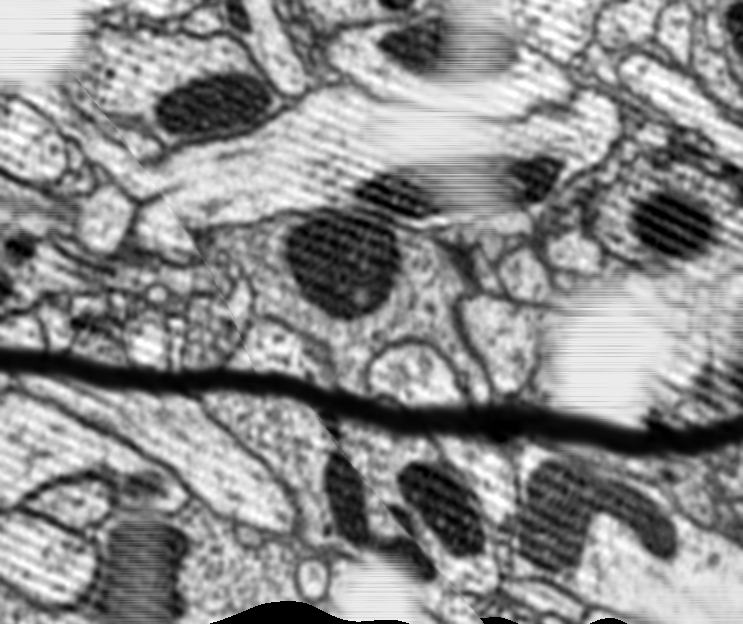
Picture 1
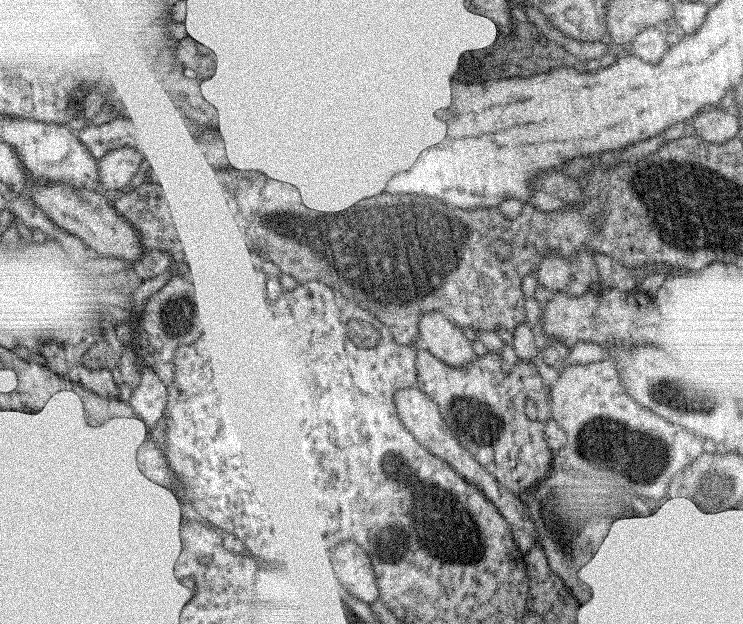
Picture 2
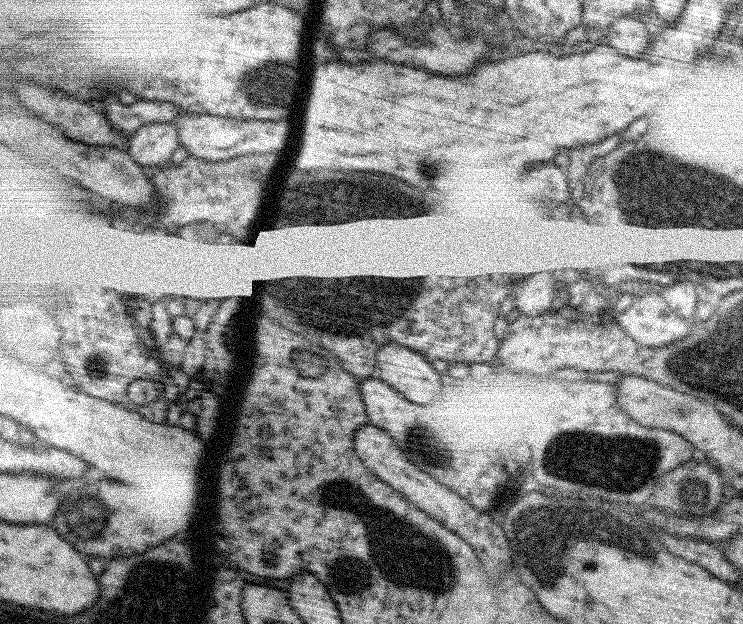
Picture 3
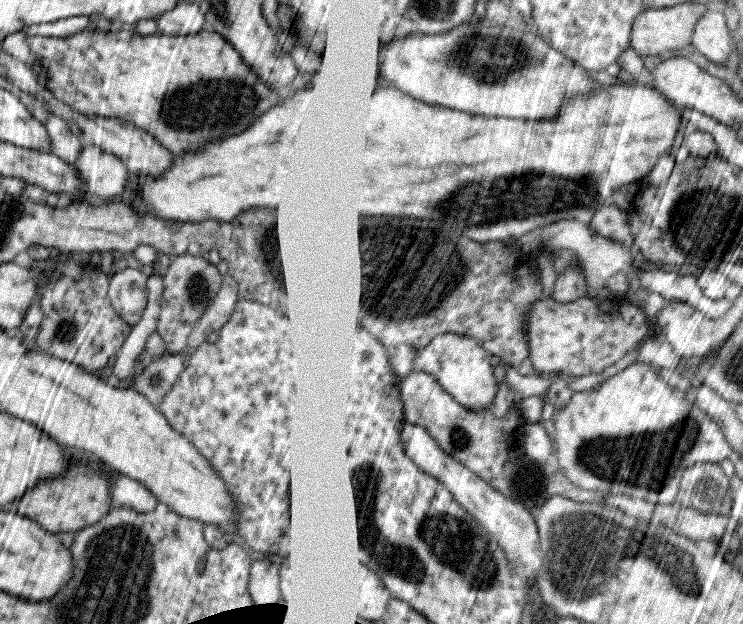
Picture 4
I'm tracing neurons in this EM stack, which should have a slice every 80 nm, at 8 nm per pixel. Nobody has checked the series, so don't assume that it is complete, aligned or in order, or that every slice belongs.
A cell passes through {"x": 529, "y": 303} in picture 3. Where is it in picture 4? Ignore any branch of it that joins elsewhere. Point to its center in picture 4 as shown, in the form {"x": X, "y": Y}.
{"x": 598, "y": 258}

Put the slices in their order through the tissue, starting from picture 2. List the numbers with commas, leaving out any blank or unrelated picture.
2, 3, 4, 1

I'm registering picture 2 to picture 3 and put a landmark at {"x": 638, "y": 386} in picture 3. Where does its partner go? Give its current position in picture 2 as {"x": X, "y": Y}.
{"x": 661, "y": 370}

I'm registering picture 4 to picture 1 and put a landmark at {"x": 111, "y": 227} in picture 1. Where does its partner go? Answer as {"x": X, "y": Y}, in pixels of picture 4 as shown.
{"x": 95, "y": 190}

